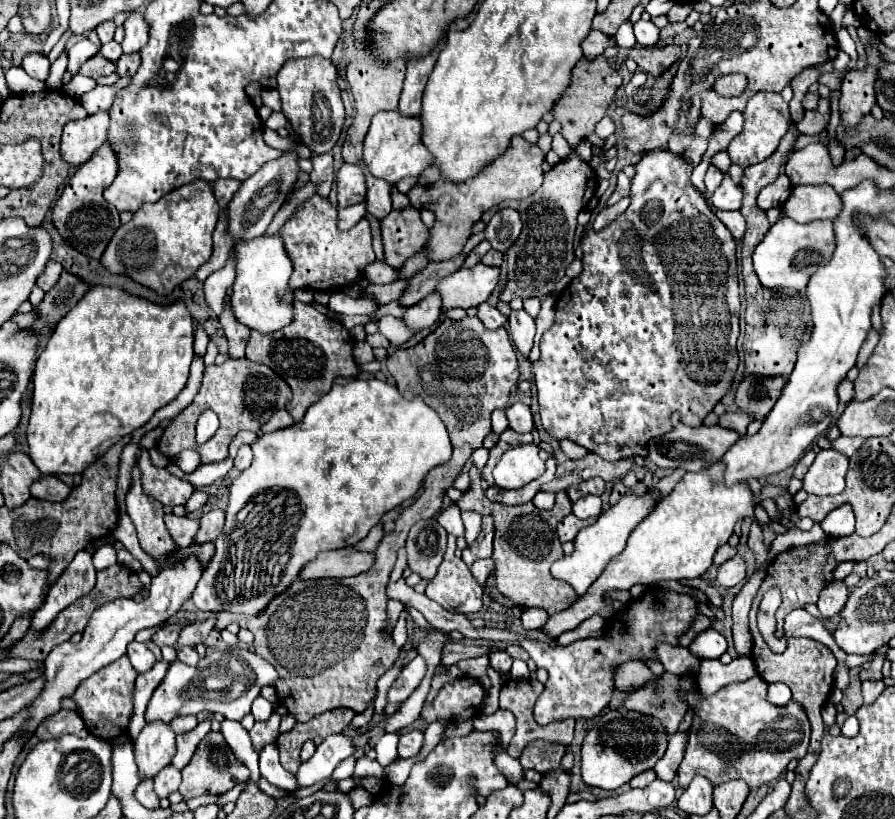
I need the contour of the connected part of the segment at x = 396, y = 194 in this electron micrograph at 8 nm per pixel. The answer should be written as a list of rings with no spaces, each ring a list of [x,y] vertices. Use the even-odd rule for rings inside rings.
[[[394,185],[391,190],[392,208],[395,210],[401,210],[411,205],[408,197],[400,193]]]

